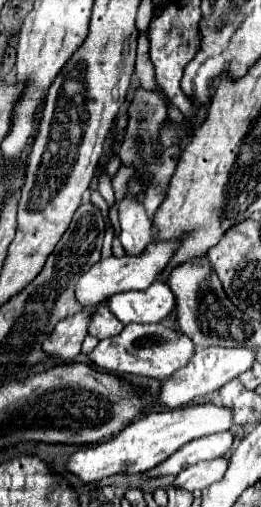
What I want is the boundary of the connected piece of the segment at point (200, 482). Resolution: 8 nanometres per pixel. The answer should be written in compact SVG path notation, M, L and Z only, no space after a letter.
M217 457L217 459L201 461L201 463L195 463L195 465L183 469L183 473L179 473L173 483L187 491L207 489L207 485L221 481L225 471L227 471L227 457Z

